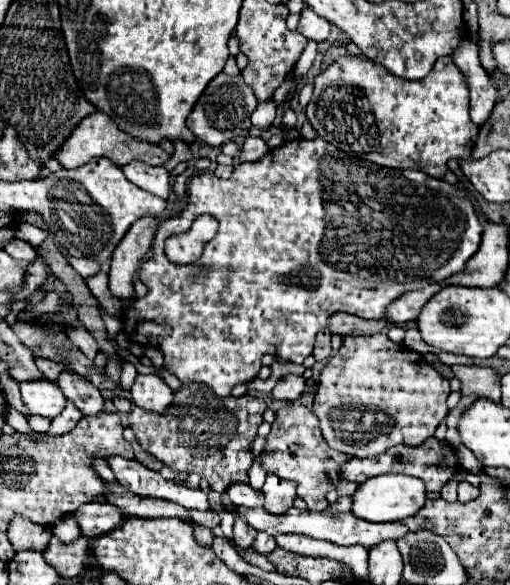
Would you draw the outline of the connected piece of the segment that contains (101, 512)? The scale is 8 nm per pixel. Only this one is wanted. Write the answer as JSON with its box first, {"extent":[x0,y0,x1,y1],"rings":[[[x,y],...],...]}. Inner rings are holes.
{"extent":[74,500,124,538],"rings":[[[102,500],[82,504],[82,508],[74,512],[74,516],[80,526],[80,534],[86,538],[96,538],[104,532],[118,528],[124,522],[124,516],[120,514],[120,510]]]}

